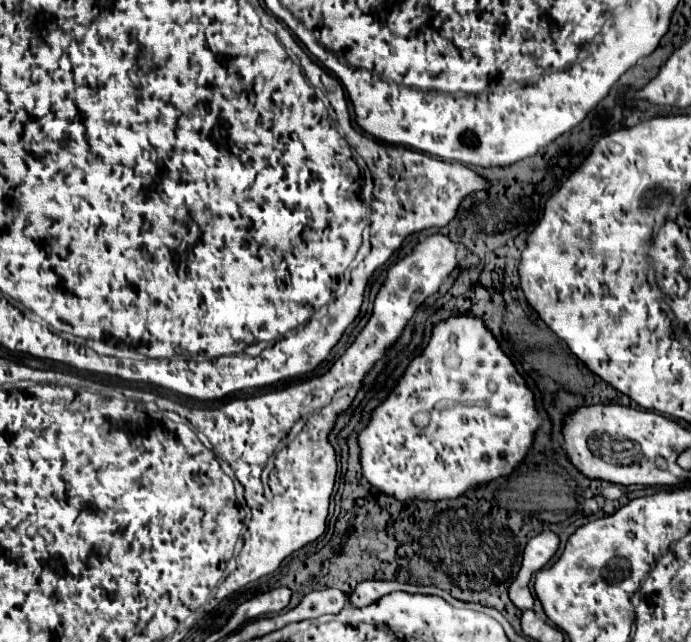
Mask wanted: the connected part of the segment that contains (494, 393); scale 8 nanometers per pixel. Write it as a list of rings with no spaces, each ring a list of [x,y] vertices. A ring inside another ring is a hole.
[[[453,316],[433,328],[429,346],[409,364],[395,392],[387,396],[375,410],[369,426],[359,434],[363,474],[379,492],[387,492],[399,500],[415,496],[425,500],[455,498],[467,492],[467,488],[475,488],[499,476],[509,476],[515,464],[527,454],[527,448],[531,448],[537,426],[539,414],[533,406],[533,394],[499,342],[479,318]],[[417,412],[431,414],[425,428],[413,424],[411,418]]]

